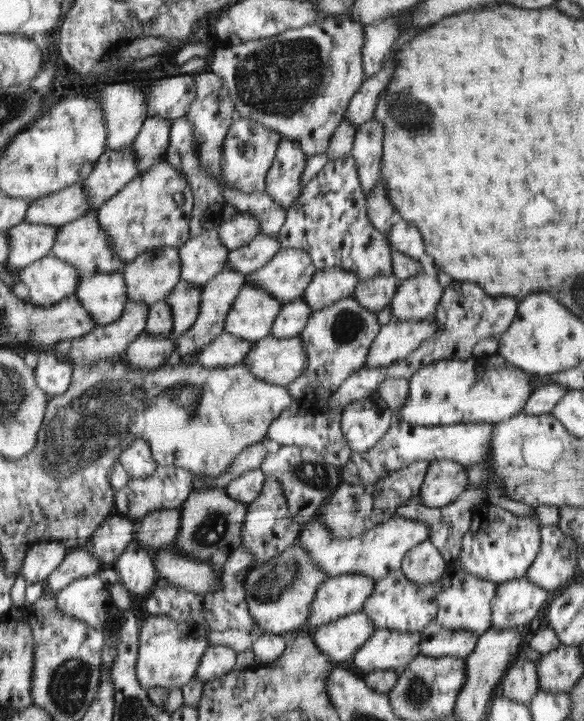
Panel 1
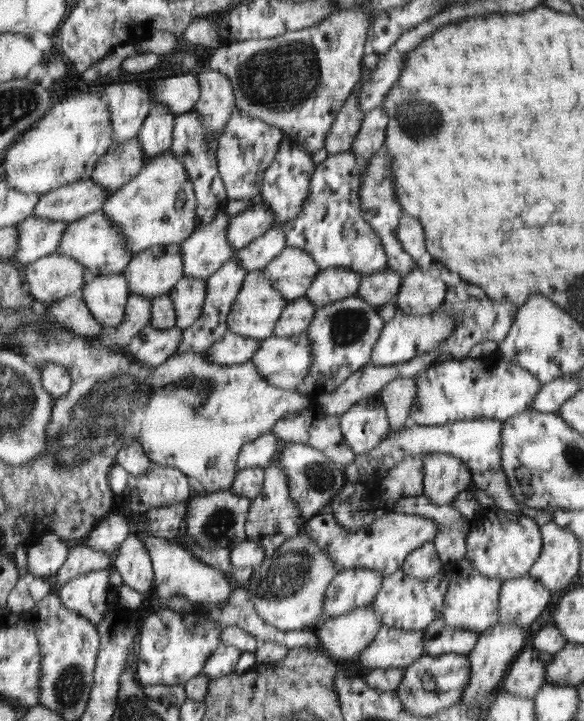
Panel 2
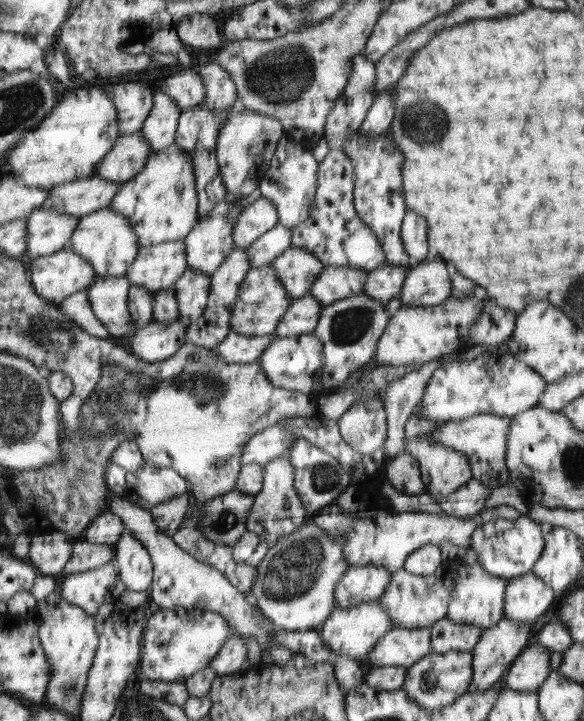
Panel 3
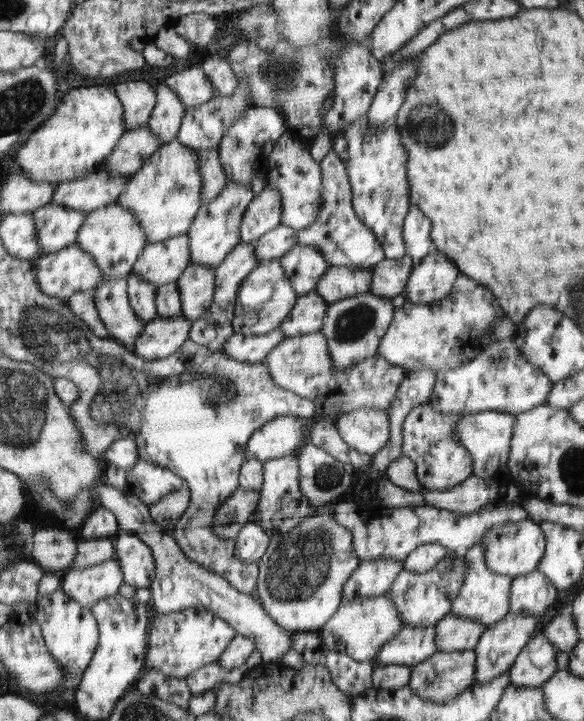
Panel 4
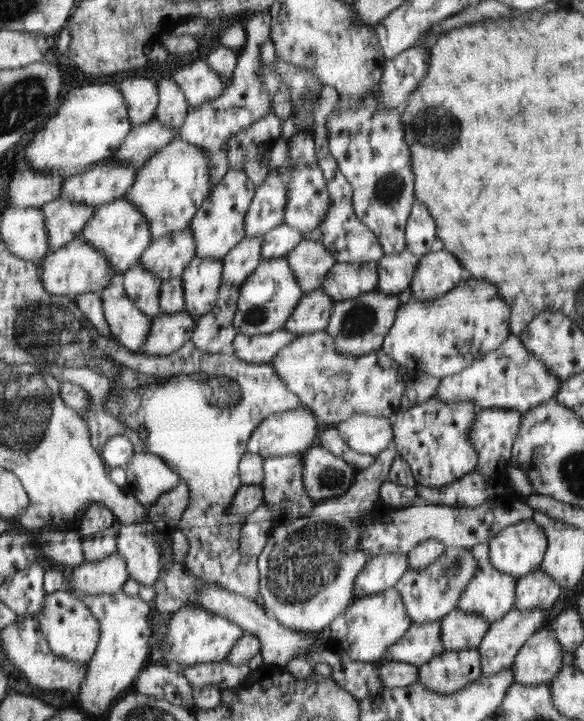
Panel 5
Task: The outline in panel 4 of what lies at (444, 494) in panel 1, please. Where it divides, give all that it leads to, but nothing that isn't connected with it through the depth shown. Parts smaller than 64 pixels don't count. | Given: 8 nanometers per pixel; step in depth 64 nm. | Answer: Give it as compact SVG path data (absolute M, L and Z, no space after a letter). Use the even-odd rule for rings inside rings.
M424 403L414 407L403 422L401 433L403 456L407 456L417 468L418 480L424 488L437 491L449 490L473 474L473 455L454 438L462 414L441 413Z

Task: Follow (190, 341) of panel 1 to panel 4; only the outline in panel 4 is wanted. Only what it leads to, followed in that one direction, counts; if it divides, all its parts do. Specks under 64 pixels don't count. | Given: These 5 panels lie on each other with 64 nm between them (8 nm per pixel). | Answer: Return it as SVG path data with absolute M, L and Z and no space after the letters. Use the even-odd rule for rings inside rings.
M239 244L225 260L216 268L217 274L213 305L206 310L206 313L192 322L192 329L189 333L190 340L194 340L199 345L206 346L208 350L214 352L223 352L225 343L233 335L235 305L237 304L237 295L242 281L252 272L257 265L257 256L253 244Z

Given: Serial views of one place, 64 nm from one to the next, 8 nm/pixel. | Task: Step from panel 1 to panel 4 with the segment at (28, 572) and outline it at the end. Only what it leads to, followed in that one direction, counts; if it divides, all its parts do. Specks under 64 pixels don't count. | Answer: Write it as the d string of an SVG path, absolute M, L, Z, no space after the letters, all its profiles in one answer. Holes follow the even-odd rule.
M46 525L34 530L30 560L44 571L66 572L77 557L79 536L72 531Z

